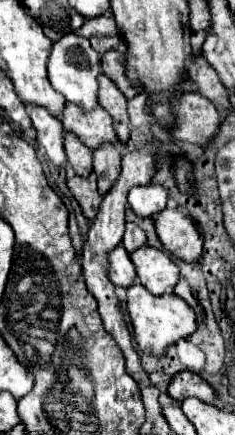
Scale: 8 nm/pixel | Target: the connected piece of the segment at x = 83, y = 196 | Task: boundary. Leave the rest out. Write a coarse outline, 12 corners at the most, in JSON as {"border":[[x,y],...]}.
{"border":[[96,175],[68,177],[68,189],[92,221],[102,201]]}

